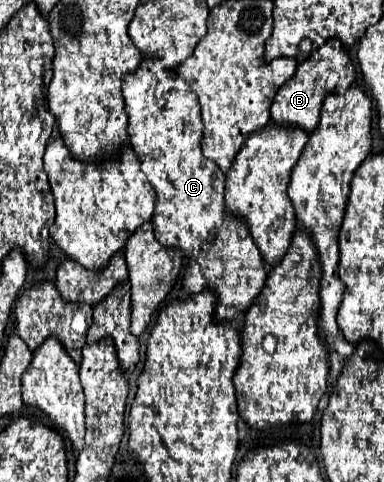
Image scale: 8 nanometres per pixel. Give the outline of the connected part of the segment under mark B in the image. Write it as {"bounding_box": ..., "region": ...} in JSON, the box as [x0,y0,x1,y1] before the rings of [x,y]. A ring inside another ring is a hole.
{"bounding_box":[271,39,355,133],"region":[[[329,39],[309,59],[299,63],[295,75],[277,91],[271,107],[271,119],[281,127],[299,127],[305,133],[311,133],[319,125],[319,113],[325,97],[337,91],[337,85],[341,85],[341,91],[347,91],[353,85],[353,81],[355,81],[355,67],[347,51],[339,43],[339,39]]]}

